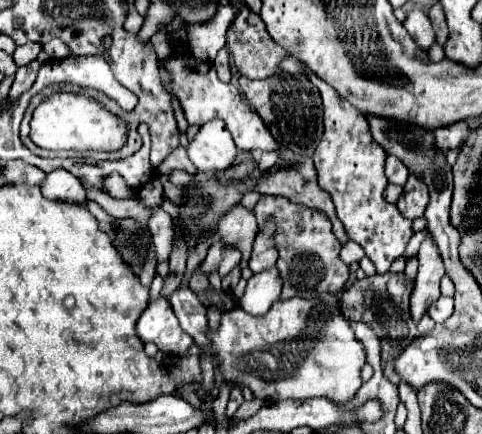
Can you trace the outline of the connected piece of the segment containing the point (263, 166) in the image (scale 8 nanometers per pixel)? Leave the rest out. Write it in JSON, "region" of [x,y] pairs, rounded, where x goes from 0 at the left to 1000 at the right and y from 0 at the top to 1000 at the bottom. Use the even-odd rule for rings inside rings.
{"region":[[[546,350],[539,369],[535,371],[535,389],[541,401],[548,396],[568,396],[573,392],[573,373],[577,369],[577,357],[573,350]]]}

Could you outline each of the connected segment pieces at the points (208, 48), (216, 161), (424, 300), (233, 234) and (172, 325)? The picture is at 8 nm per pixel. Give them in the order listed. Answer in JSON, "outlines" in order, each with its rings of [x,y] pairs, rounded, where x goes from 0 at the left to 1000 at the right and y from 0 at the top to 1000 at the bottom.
{"outlines":[[[[473,5],[469,14],[456,14],[444,46],[427,55],[398,55],[390,60],[390,115],[407,138],[419,143],[444,143],[448,120],[465,111],[469,101],[469,69],[477,51],[490,37],[494,9]]],[[[436,276],[415,290],[411,309],[390,332],[386,350],[411,396],[452,396],[485,378],[490,332],[465,281]]],[[[892,544],[876,558],[867,576],[867,599],[871,599],[867,636],[859,668],[851,677],[851,724],[859,742],[867,742],[876,724],[888,714],[888,705],[913,687],[913,641],[921,636],[913,581]]],[[[498,470],[490,475],[490,484],[477,484],[473,493],[465,493],[452,521],[452,548],[469,567],[481,567],[502,581],[498,618],[515,613],[515,599],[523,585],[523,558],[531,539],[535,539],[535,521],[523,484],[506,484]]],[[[344,687],[311,696],[290,724],[282,742],[282,774],[295,788],[320,788],[336,811],[361,816],[386,816],[402,788],[382,760],[373,760]]]]}

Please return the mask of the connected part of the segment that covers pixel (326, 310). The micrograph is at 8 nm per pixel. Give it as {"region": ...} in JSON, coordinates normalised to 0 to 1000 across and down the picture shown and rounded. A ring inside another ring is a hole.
{"region":[[[701,677],[672,682],[672,691],[635,691],[635,687],[577,691],[548,728],[519,728],[485,710],[461,724],[456,760],[452,765],[436,760],[432,779],[440,783],[444,797],[444,853],[448,853],[444,908],[452,908],[456,880],[469,876],[469,885],[515,889],[539,922],[573,926],[593,917],[676,912],[689,917],[693,926],[722,926],[751,889],[747,853],[759,839],[759,806],[755,793],[734,774],[726,737],[710,724]]]}

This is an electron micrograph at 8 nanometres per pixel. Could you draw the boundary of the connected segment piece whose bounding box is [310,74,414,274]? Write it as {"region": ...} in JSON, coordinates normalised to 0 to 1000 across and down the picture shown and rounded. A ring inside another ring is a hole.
{"region":[[[643,171],[643,184],[664,207],[672,235],[672,309],[651,350],[651,382],[660,396],[660,424],[689,452],[697,498],[718,525],[722,553],[734,553],[759,576],[759,590],[776,604],[780,627],[797,631],[809,608],[838,585],[846,553],[855,548],[855,507],[838,502],[822,470],[797,461],[805,410],[797,401],[801,355],[793,336],[772,318],[763,276],[722,230],[705,226],[689,198]]]}

